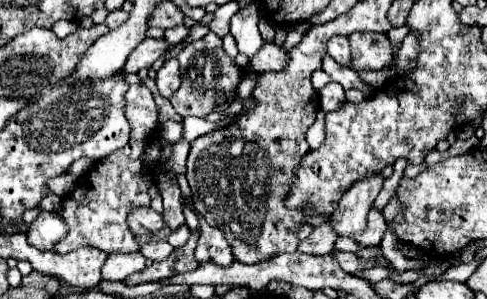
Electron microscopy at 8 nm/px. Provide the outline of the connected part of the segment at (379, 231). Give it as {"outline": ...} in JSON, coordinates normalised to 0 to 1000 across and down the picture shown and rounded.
{"outline":[[[760,706],[756,712],[756,732],[752,732],[752,773],[743,773],[743,779],[735,779],[731,793],[727,793],[727,806],[739,819],[739,826],[776,826],[780,819],[780,806],[784,806],[784,793],[789,793],[789,779],[793,779],[793,739],[789,739],[789,726],[784,726],[784,712],[780,706]]]}

